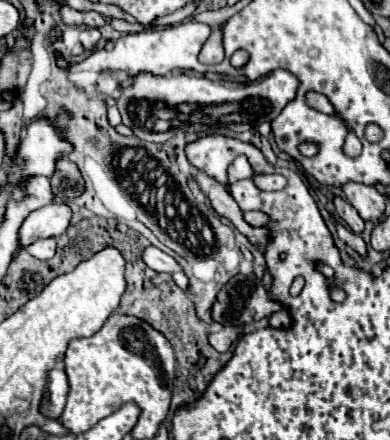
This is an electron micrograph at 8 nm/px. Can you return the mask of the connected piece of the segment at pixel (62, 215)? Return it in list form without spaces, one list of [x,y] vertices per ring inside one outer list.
[[[48,203],[36,211],[32,211],[20,227],[20,245],[42,239],[42,237],[58,237],[66,231],[72,219],[72,209],[66,203]]]

